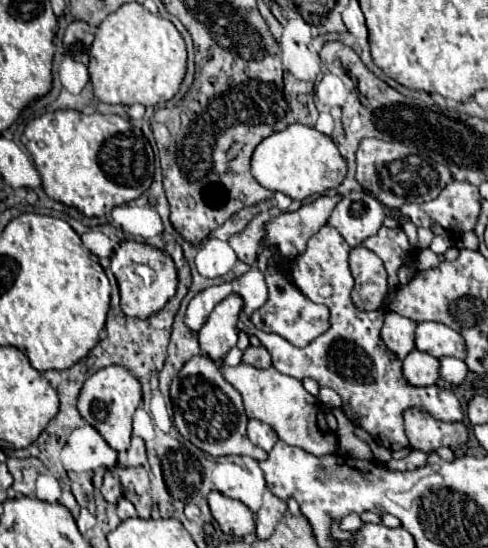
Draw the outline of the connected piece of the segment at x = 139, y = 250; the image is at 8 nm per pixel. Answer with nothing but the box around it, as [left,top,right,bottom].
[110,241,176,319]

